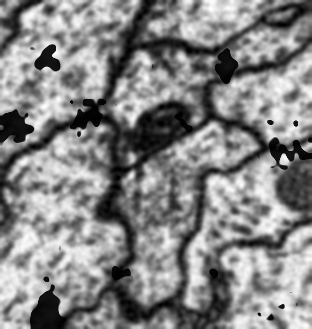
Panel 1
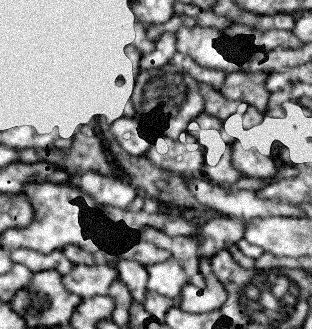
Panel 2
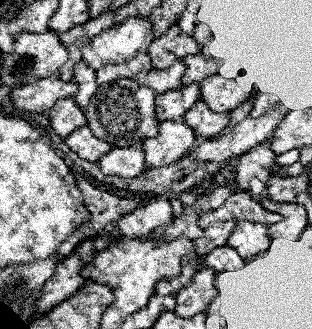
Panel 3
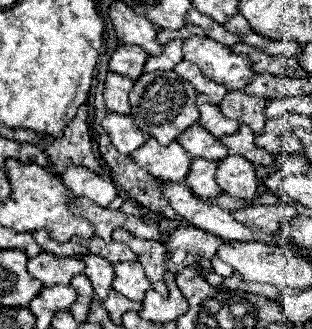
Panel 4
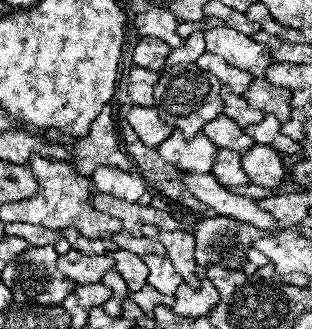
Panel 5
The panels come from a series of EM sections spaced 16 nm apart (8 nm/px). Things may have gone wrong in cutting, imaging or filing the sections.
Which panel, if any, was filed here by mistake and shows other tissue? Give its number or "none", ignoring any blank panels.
1

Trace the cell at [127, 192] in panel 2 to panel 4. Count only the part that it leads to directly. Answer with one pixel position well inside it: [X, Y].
[81, 183]

